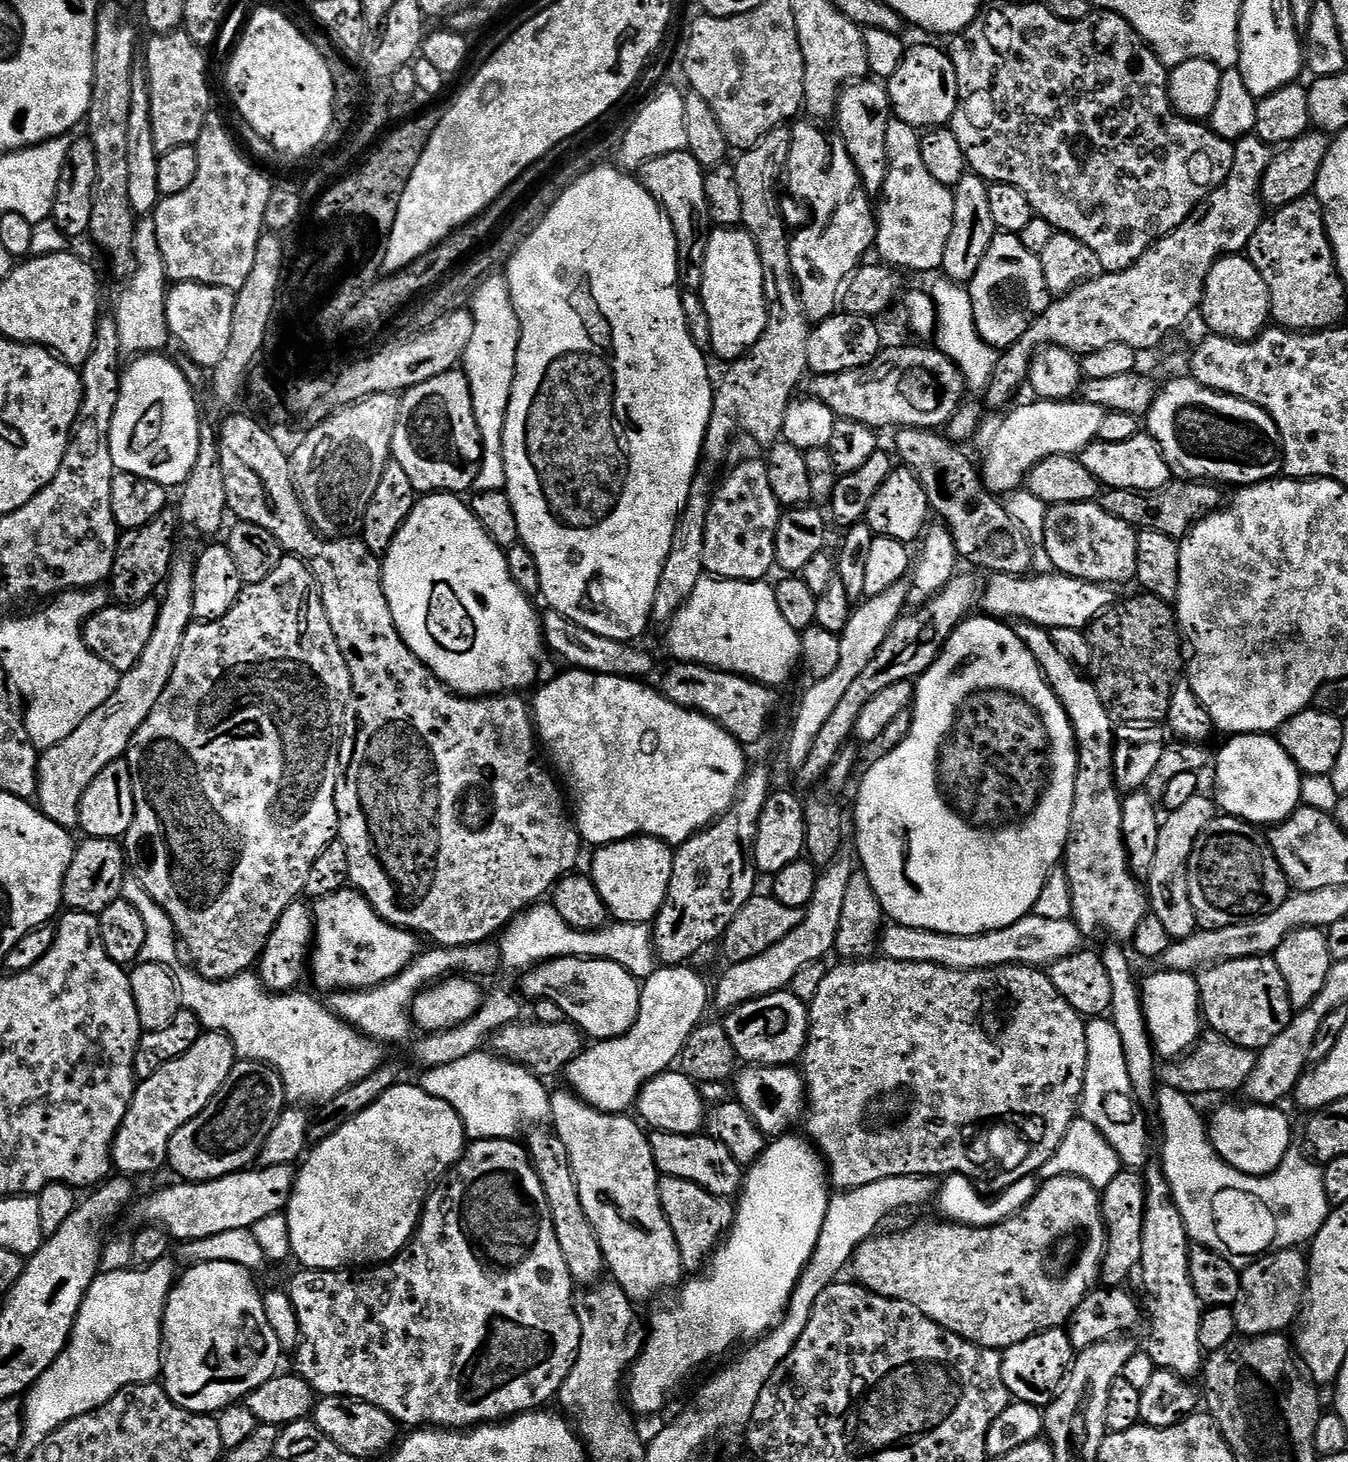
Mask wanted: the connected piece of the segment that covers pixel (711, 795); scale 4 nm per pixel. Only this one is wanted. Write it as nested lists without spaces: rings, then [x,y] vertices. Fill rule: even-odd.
[[[564,670],[568,672],[564,672],[561,676],[556,676],[553,678],[549,684],[541,683],[539,687],[535,689],[536,697],[531,697],[530,707],[534,713],[534,723],[536,726],[536,731],[538,733],[538,740],[541,745],[544,744],[548,747],[548,752],[552,755],[552,760],[556,763],[555,771],[557,773],[560,772],[568,772],[568,780],[572,783],[572,796],[570,792],[570,800],[574,805],[574,823],[576,825],[576,829],[580,831],[580,839],[583,841],[585,845],[592,844],[591,846],[603,846],[606,844],[616,844],[620,840],[631,840],[638,836],[652,836],[656,840],[662,840],[665,844],[669,846],[679,846],[681,844],[686,843],[690,837],[696,835],[697,832],[701,832],[703,828],[708,827],[709,824],[713,824],[718,817],[724,815],[726,809],[728,809],[733,802],[736,801],[736,795],[740,792],[740,784],[744,781],[744,774],[746,771],[746,763],[744,764],[744,752],[745,749],[739,744],[737,740],[735,740],[726,729],[722,726],[718,726],[712,721],[710,718],[706,718],[701,714],[701,712],[692,712],[689,708],[683,708],[682,706],[678,706],[674,702],[670,702],[667,698],[665,698],[663,692],[657,690],[655,687],[652,688],[643,688],[641,681],[636,678],[625,678],[622,676],[600,676],[596,672],[582,672],[579,670]]]

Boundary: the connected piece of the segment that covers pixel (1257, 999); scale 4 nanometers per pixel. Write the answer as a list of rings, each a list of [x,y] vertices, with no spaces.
[[[1272,956],[1213,964],[1199,973],[1198,983],[1203,1023],[1207,1027],[1209,1024],[1212,1027],[1209,1029],[1215,1035],[1225,1036],[1238,1046],[1259,1050],[1274,1042],[1274,1038],[1278,1038],[1278,1034],[1290,1026],[1294,1009],[1286,978],[1282,978],[1282,970],[1278,970]]]

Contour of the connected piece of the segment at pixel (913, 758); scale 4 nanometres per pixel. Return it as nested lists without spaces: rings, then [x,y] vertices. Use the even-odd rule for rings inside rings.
[[[976,614],[967,620],[962,620],[960,625],[950,634],[950,638],[944,643],[934,663],[915,681],[915,699],[910,708],[912,714],[912,725],[908,728],[908,733],[904,736],[904,741],[897,748],[892,748],[881,760],[876,760],[868,768],[868,773],[860,780],[860,793],[856,796],[856,842],[855,851],[858,853],[859,863],[862,871],[868,876],[874,894],[880,900],[883,908],[883,915],[889,921],[900,924],[902,927],[921,928],[931,932],[941,932],[942,934],[958,934],[959,936],[977,936],[990,930],[1002,930],[1014,922],[1018,922],[1022,917],[1029,915],[1033,911],[1035,903],[1042,888],[1046,885],[1048,875],[1052,869],[1063,861],[1064,848],[1068,844],[1068,831],[1070,830],[1070,814],[1074,810],[1074,774],[1076,773],[1076,743],[1074,742],[1074,730],[1070,726],[1070,718],[1066,718],[1066,710],[1062,710],[1062,702],[1050,690],[1050,686],[1044,681],[1044,672],[1034,662],[1034,654],[1030,654],[1028,647],[1018,638],[1015,627],[1001,622],[987,614]]]

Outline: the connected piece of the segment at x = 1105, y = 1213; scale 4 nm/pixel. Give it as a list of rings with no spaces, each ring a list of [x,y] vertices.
[[[1122,1170],[1100,1192],[1100,1213],[1104,1219],[1106,1243],[1102,1280],[1107,1287],[1124,1288],[1140,1267],[1142,1258],[1142,1222],[1146,1214],[1146,1190],[1144,1177],[1136,1170]]]

